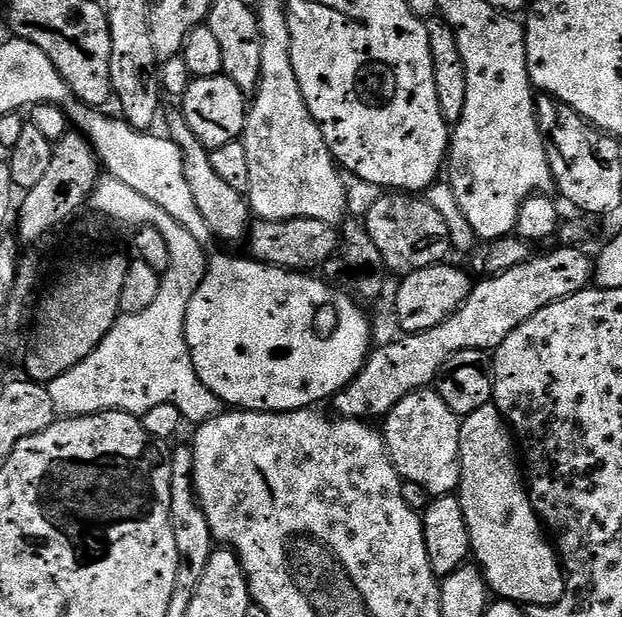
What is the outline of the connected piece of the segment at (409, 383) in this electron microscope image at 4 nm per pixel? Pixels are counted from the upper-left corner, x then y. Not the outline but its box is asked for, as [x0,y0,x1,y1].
[332,245,595,420]

